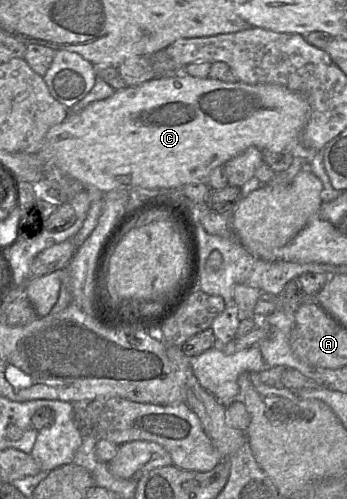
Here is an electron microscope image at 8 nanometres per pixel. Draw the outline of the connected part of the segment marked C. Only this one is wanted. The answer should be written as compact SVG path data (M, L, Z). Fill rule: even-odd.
M184 75L181 77L154 78L152 80L149 80L149 81L144 82L144 83L137 85L137 86L129 86L129 87L125 87L124 89L117 90L111 97L104 99L104 100L93 102L78 113L72 113L71 110L69 110L69 116L66 118L66 120L64 120L62 123L57 124L57 125L55 125L49 129L49 131L46 134L42 149L40 150L39 153L35 153L35 154L39 154L39 156L43 157L46 160L47 166L54 166L57 170L59 170L64 175L71 177L75 180L78 180L79 182L81 182L84 185L89 185L89 186L98 188L102 192L109 192L109 191L114 190L114 189L131 189L133 187L143 187L143 188L147 188L147 189L175 189L175 188L181 188L184 185L189 184L189 183L193 183L193 182L202 181L202 182L207 183L207 179L208 179L210 173L212 172L212 170L214 170L216 167L218 167L220 165L224 165L229 160L231 160L233 157L242 153L243 151L245 151L247 148L249 148L251 146L255 146L258 149L260 149L261 151L267 149L267 150L270 150L273 152L289 152L292 154L293 158L295 156L301 156L301 157L306 157L306 158L310 157L314 151L303 147L303 145L300 143L301 133L302 133L302 131L303 131L303 129L307 123L307 120L309 117L309 112L310 112L309 104L308 104L307 100L301 94L294 92L294 91L291 91L291 90L285 88L281 85L276 85L276 84L251 85L251 84L243 83L241 81L234 82L234 83L228 83L228 82L223 82L223 81L216 80L216 79L210 79L209 77L208 78L198 78L198 77L193 77L190 75Z

